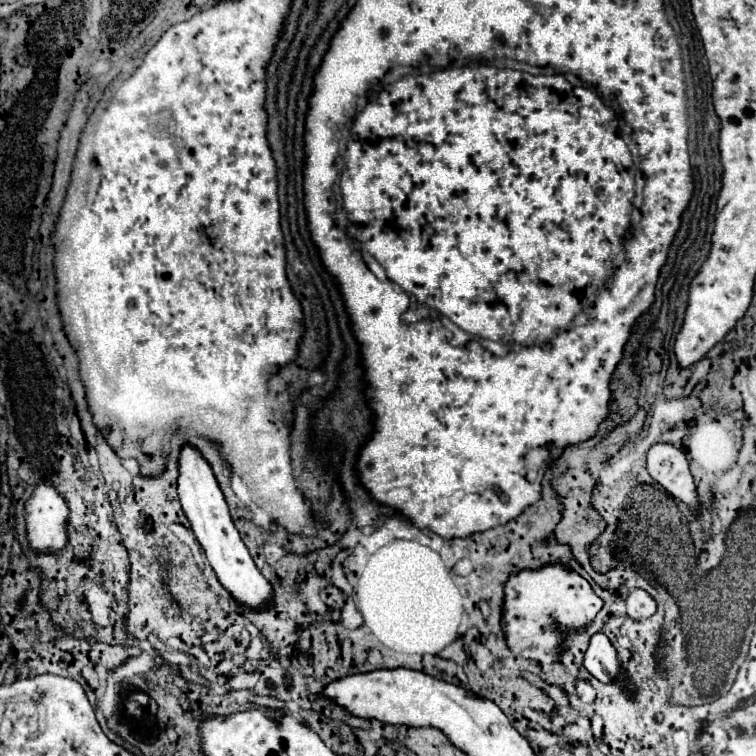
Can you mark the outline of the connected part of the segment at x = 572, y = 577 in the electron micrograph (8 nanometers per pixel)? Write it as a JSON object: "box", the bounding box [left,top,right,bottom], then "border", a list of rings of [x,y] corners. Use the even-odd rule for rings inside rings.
{"box":[504,564,602,662],"border":[[[550,564],[540,570],[524,570],[516,576],[510,576],[506,588],[504,604],[504,634],[516,656],[538,662],[556,662],[552,648],[560,644],[560,632],[552,632],[552,620],[560,628],[578,628],[596,616],[602,608],[602,600],[592,592],[590,584],[574,572],[568,572],[562,564]]]}

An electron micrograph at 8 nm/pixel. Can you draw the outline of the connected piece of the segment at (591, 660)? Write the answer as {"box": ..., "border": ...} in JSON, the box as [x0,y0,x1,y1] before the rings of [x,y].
{"box":[584,632,620,682],"border":[[[596,632],[590,638],[588,650],[584,652],[584,668],[600,682],[612,682],[614,676],[620,672],[616,650],[602,632]]]}

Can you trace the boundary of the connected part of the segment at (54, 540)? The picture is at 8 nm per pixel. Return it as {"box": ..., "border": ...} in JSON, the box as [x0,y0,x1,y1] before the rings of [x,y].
{"box":[24,484,68,554],"border":[[[36,484],[32,496],[24,502],[28,546],[36,554],[60,554],[68,544],[68,504],[50,484]]]}

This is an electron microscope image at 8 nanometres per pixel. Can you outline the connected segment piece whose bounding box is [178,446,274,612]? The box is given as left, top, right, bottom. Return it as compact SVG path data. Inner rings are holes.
M184 446L180 452L180 478L178 478L178 496L184 508L186 518L192 524L192 530L202 544L206 558L216 572L218 582L230 592L232 600L252 612L262 612L272 608L274 604L274 588L272 584L262 576L262 572L256 568L248 548L244 546L232 518L228 512L228 504L224 500L224 494L212 474L212 468L208 462L200 456L200 452L192 446Z

